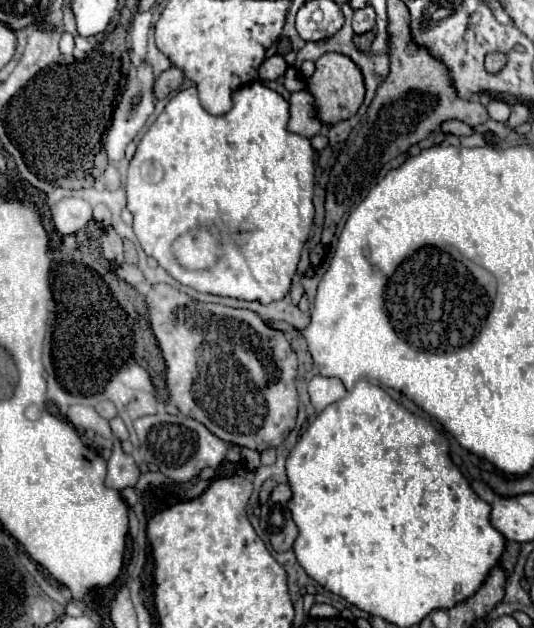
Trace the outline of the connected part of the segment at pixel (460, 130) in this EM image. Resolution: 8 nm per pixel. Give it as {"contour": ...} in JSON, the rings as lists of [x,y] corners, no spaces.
{"contour":[[[446,121],[446,123],[442,123],[442,131],[444,131],[444,133],[458,135],[458,137],[462,137],[462,135],[472,135],[472,133],[474,133],[474,129],[468,127],[468,125],[462,123],[462,121]]]}

